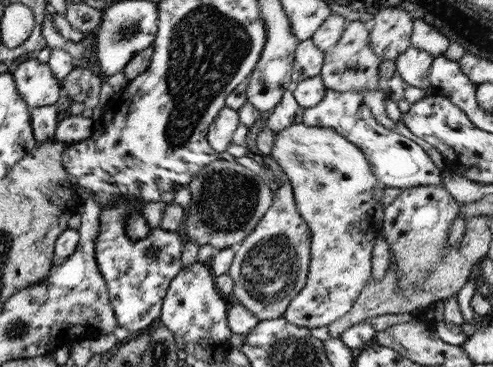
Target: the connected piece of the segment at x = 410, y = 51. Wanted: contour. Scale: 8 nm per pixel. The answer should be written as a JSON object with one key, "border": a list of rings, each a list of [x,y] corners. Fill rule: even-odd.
{"border":[[[408,46],[406,51],[393,59],[394,71],[408,85],[431,92],[432,87],[428,75],[433,58],[433,55],[426,51]]]}

